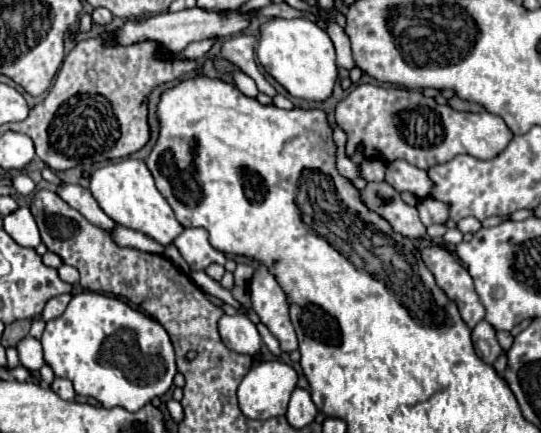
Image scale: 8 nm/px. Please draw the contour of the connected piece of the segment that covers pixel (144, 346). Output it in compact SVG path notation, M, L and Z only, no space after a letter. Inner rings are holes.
M76 294L62 316L46 322L40 342L44 348L44 362L52 368L52 372L60 378L72 380L76 394L96 398L104 408L120 406L128 412L136 412L154 398L164 396L176 376L174 348L164 328L156 324L156 320L144 316L140 310L132 310L128 304L106 294Z

